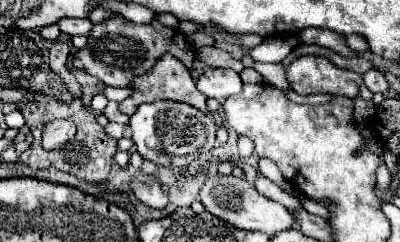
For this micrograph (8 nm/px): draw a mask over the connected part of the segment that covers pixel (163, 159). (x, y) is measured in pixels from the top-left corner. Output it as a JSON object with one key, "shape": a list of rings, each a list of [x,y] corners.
{"shape":[[[154,101],[138,107],[138,111],[130,117],[130,131],[132,131],[132,141],[136,145],[136,151],[144,159],[160,167],[184,169],[192,161],[196,161],[202,153],[208,153],[214,147],[216,125],[210,113],[196,111],[186,103]]]}

